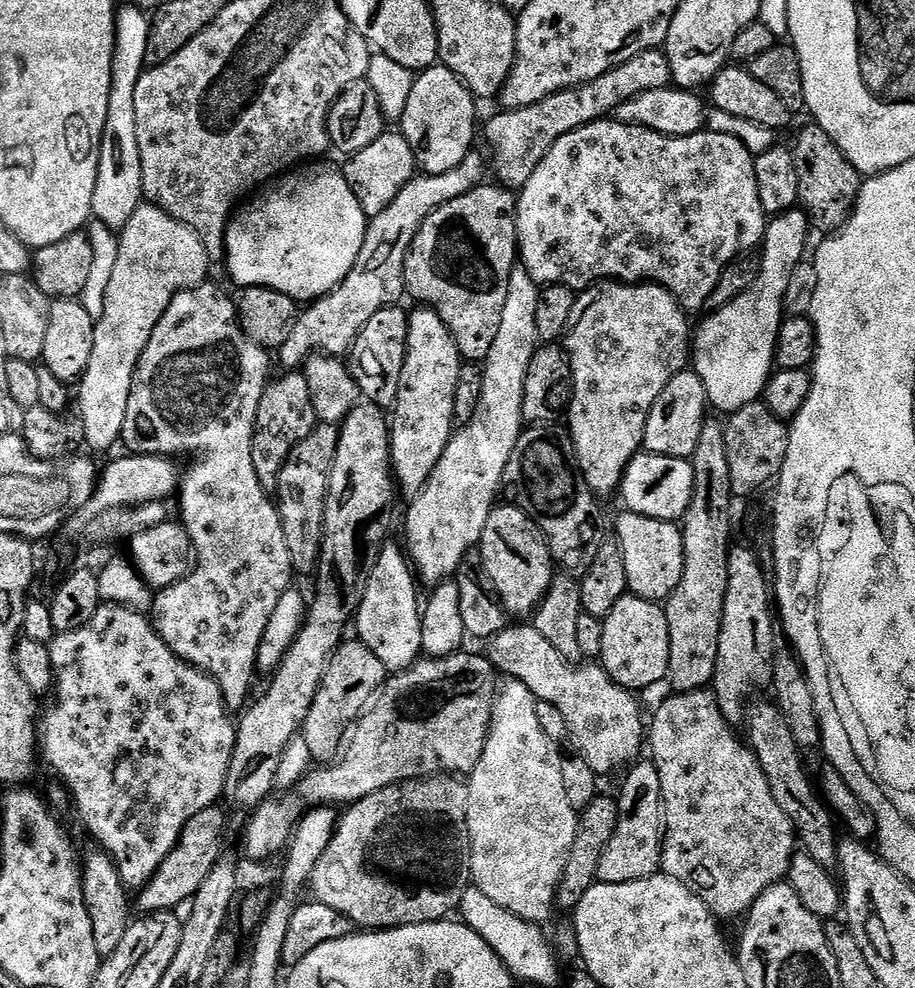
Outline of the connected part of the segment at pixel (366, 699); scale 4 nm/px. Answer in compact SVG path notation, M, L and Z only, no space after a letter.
M352 638L340 645L324 672L322 686L314 698L314 704L310 706L310 714L306 714L302 729L313 761L331 762L336 759L344 743L344 735L356 723L360 713L371 704L372 697L380 691L389 675L374 651L368 649L359 639Z

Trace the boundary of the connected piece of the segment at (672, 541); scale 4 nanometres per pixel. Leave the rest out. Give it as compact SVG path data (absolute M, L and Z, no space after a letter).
M621 511L616 520L614 539L620 543L622 562L626 562L626 578L629 593L643 600L663 602L682 582L684 569L684 547L681 525L671 520L646 518L642 514Z

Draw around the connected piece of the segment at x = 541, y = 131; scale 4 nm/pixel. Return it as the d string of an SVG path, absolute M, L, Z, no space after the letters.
M655 48L630 58L630 62L622 62L589 84L579 84L577 88L555 92L542 98L542 102L534 102L534 106L497 111L497 116L482 128L482 136L484 132L488 148L492 151L490 168L491 171L492 168L496 171L495 179L509 190L523 188L526 182L530 182L530 174L538 170L538 162L546 158L558 138L582 126L593 124L595 120L611 117L616 108L622 106L622 102L628 102L638 94L646 94L646 90L662 90L671 84L672 71L668 53Z

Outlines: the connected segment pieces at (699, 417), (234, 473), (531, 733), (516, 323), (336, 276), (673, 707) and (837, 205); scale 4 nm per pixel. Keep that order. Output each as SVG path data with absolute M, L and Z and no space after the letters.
M685 370L674 374L650 410L644 431L643 451L674 458L690 458L698 446L698 434L702 434L702 426L709 412L706 386L702 386L702 378L698 378L696 371Z
M205 282L196 288L188 288L184 292L176 295L171 306L162 314L158 326L154 326L154 334L150 334L150 342L142 354L142 358L136 367L136 373L132 376L132 389L130 390L130 402L126 402L126 422L122 422L122 434L120 439L123 447L129 453L137 456L166 456L176 458L179 452L197 452L200 457L196 460L196 465L189 472L183 473L178 485L180 496L180 516L184 528L190 534L192 544L196 548L196 566L189 576L178 581L174 586L165 588L155 593L152 602L150 619L155 626L156 632L178 654L187 664L192 664L195 668L200 668L208 675L214 677L224 695L224 702L228 706L229 712L236 714L249 703L248 691L252 688L252 679L258 675L256 659L258 658L259 644L266 631L266 626L273 617L274 608L278 605L278 600L282 594L290 588L294 579L292 571L292 559L290 550L286 550L286 538L282 534L282 522L280 514L276 510L273 497L264 491L258 482L258 473L254 470L254 458L252 457L252 435L256 429L256 415L262 402L262 394L268 389L270 375L268 376L268 356L269 349L263 348L258 341L252 339L244 331L236 314L236 302L231 295L228 296L220 288L215 288L215 283Z
M508 678L499 685L482 758L467 781L468 829L472 843L471 883L498 907L509 908L518 918L544 926L556 908L556 888L568 865L570 846L574 846L578 814L566 799L562 782L566 768L547 730L540 725L536 708L536 695L522 682Z
M523 266L513 268L510 286L506 290L506 307L502 310L502 322L494 337L494 346L483 360L484 381L482 398L478 398L478 410L455 433L446 446L442 458L434 466L434 472L417 496L411 497L408 513L404 516L404 540L406 555L421 585L435 586L455 577L462 558L479 545L482 530L486 530L486 518L490 518L497 503L496 495L504 484L504 471L510 462L510 454L518 442L526 421L522 414L522 390L526 382L526 370L530 370L530 358L534 358L538 347L538 326L534 322L538 308L541 285L536 284Z
M308 162L275 177L229 220L224 235L224 255L226 272L229 277L232 275L233 285L273 288L297 302L311 302L334 291L352 273L366 238L369 217L364 215L358 198L354 198L354 190L350 190L343 171L337 165L335 168L332 164L320 163L324 162Z
M699 688L693 692L672 692L661 702L653 714L650 716L650 731L647 733L646 740L652 744L652 753L650 759L653 764L658 766L658 778L662 782L662 847L660 849L660 867L663 875L674 878L678 882L686 885L691 892L697 892L706 902L708 909L713 912L721 921L727 922L735 916L743 917L751 908L752 903L764 893L767 888L774 884L781 883L787 877L788 867L793 856L798 850L798 841L796 830L790 818L778 806L777 799L770 792L770 785L763 774L762 766L755 753L752 752L749 745L743 739L741 741L736 737L737 729L729 724L728 720L722 714L722 710L716 701L715 692L708 688Z
M808 122L797 134L792 157L794 171L798 174L799 207L806 213L811 227L821 228L824 234L840 231L840 227L856 207L862 183L860 171L848 161L842 150L838 150L830 134L826 134L826 130L822 130L814 122Z

